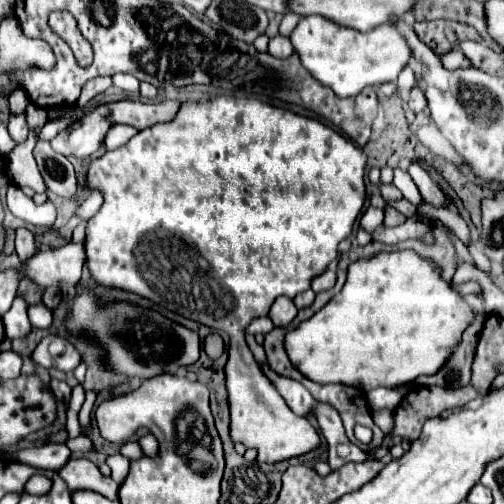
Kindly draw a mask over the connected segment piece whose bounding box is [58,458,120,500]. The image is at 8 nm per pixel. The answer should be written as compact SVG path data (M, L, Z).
M76 458L68 460L60 470L58 476L66 482L66 486L74 490L92 490L100 492L108 500L118 500L118 484L112 478L102 476L98 466L92 460L86 458Z

